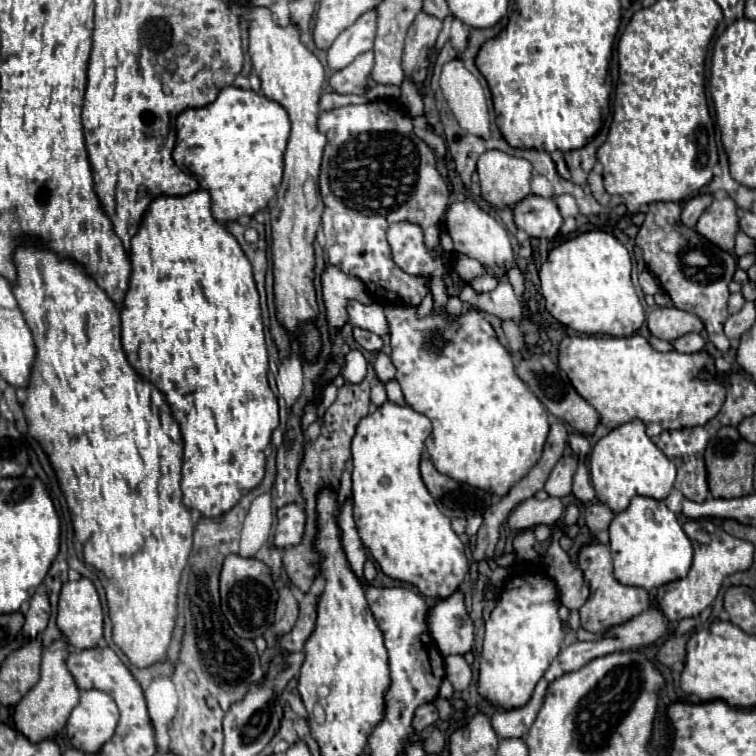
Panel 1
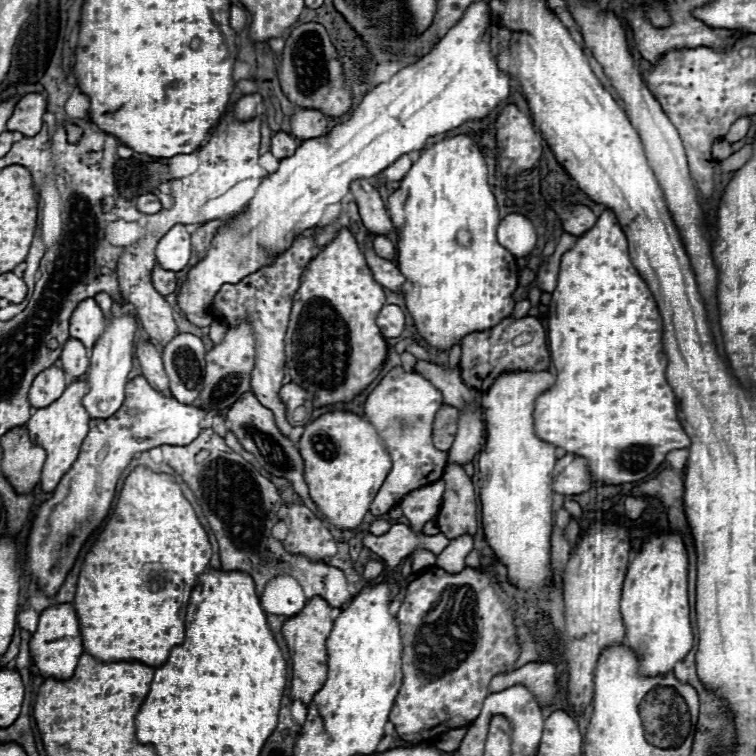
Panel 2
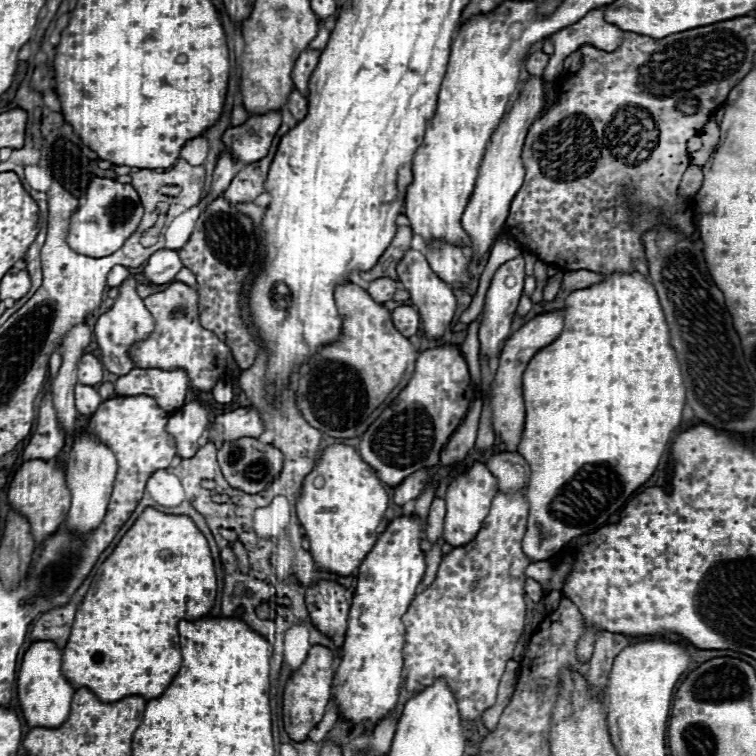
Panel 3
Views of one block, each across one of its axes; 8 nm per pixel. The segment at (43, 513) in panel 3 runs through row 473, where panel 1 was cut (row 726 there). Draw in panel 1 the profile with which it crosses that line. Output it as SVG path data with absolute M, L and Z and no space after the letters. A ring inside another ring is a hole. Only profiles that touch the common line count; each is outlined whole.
M66 640L52 642L42 654L40 682L16 704L14 726L32 742L54 738L66 726L66 720L68 720L72 708L80 700L80 690L72 678L72 674L68 674L68 666L64 666L66 658L68 658L68 642Z

